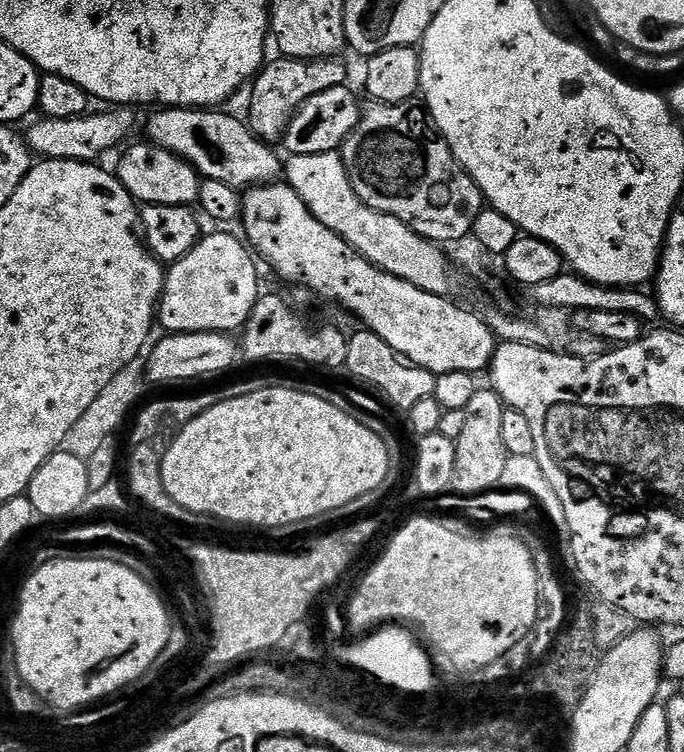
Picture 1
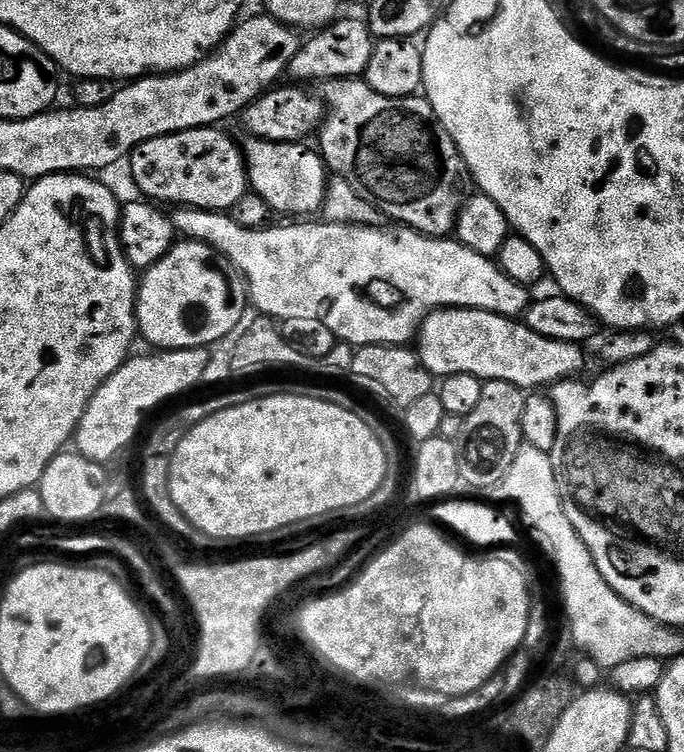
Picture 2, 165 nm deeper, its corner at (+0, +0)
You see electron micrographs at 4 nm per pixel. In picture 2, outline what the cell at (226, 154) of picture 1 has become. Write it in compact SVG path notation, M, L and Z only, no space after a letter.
M259 138L245 139L242 144L244 162L248 165L248 183L251 191L257 192L272 207L273 213L280 212L284 218L308 218L311 212L319 213L324 204L324 198L328 192L330 173L324 163L324 157L315 147L307 148L307 143L276 144L273 140L261 140Z

